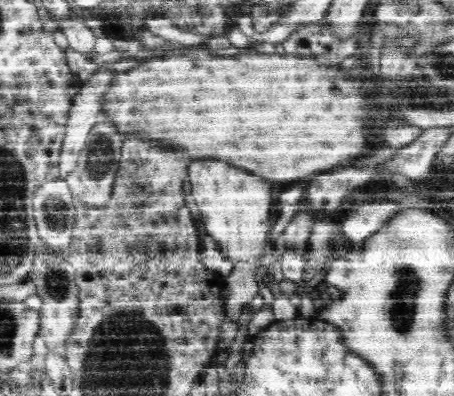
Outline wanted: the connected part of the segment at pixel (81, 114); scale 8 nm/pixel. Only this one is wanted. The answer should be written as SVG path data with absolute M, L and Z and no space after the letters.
M101 70L83 85L73 101L73 112L69 114L66 133L59 156L59 174L67 178L69 172L77 166L81 150L85 148L87 136L97 126L97 94L105 90L105 82L109 82L111 72Z

